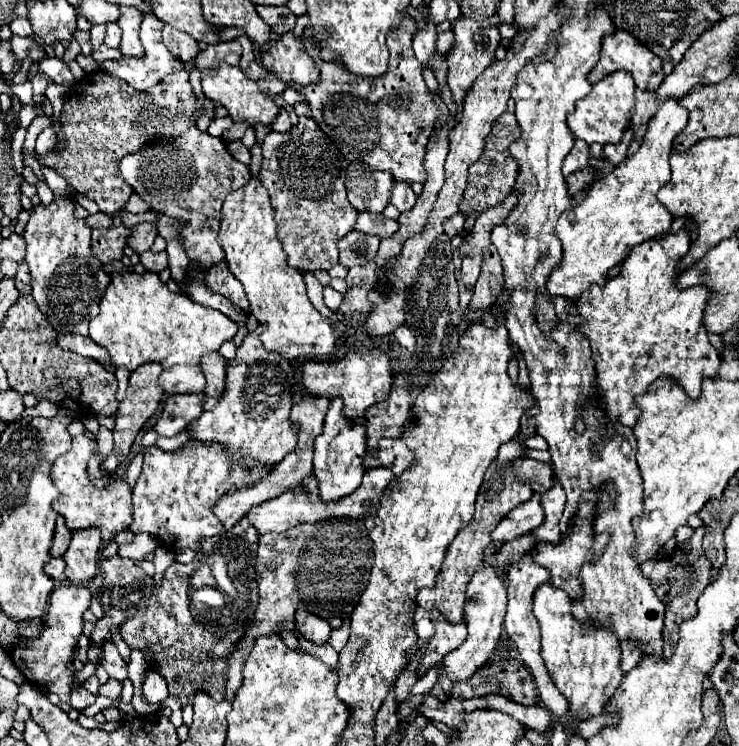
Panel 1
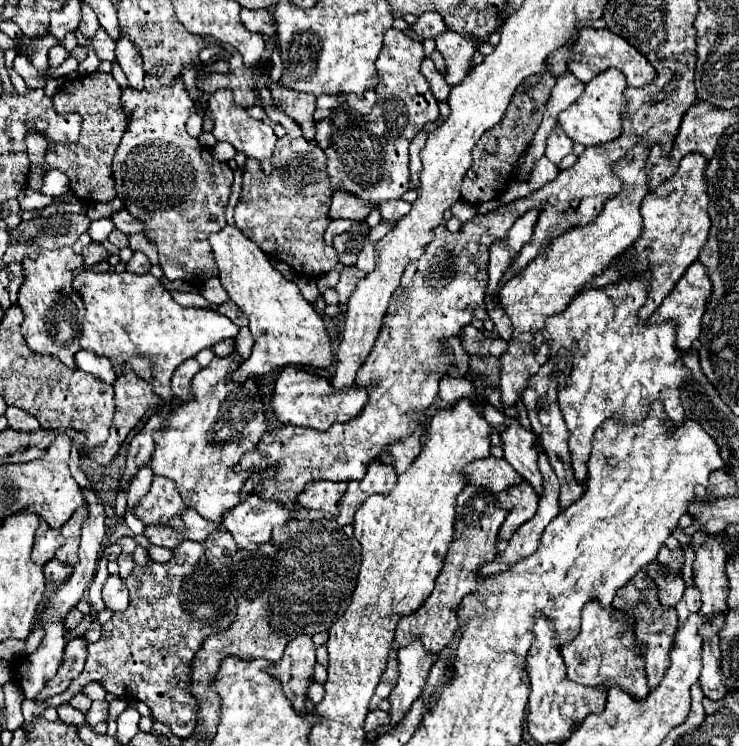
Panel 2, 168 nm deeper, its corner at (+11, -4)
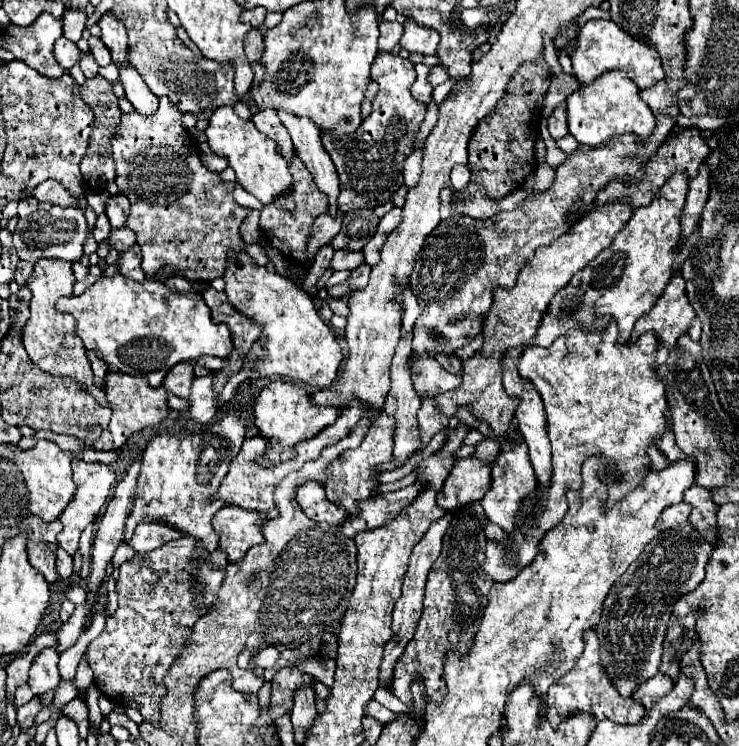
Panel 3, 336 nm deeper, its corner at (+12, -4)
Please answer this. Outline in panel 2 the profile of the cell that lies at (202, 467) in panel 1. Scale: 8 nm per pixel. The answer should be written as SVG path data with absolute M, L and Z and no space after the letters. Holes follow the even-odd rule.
M153 477L149 493L139 501L135 511L145 525L171 525L181 529L181 513L185 509L175 483L165 477Z

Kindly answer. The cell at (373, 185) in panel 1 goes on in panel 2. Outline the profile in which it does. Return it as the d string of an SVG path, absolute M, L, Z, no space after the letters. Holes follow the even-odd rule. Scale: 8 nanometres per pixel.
M337 191L333 195L331 207L329 207L329 217L331 219L349 219L349 221L363 221L369 211L373 207L369 207L369 203L363 203L361 199L357 199L351 193L345 191Z

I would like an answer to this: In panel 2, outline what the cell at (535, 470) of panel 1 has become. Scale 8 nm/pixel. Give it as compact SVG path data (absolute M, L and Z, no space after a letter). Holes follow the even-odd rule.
M485 457L479 461L473 461L465 471L465 481L473 483L477 487L489 487L489 491L497 493L505 487L511 487L515 483L521 483L521 475L505 461L495 457Z

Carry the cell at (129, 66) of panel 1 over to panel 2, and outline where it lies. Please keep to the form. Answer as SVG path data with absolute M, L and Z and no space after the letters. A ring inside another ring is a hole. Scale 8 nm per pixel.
M147 75L143 91L135 91L131 87L123 89L121 109L125 111L125 115L129 115L129 123L113 159L117 197L125 203L135 219L145 223L145 237L157 247L159 265L165 277L169 281L181 279L193 287L201 287L201 283L219 273L207 237L209 233L225 227L225 207L233 185L233 171L227 163L215 161L211 157L211 151L207 147L201 147L201 143L187 133L185 121L187 117L197 113L197 107L189 97L183 79L161 83L161 79Z

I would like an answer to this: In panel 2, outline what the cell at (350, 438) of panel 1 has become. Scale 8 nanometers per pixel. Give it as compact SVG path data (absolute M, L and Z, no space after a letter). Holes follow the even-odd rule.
M343 481L308 483L305 486L305 491L301 491L301 495L297 499L299 499L299 503L305 509L313 509L313 511L323 511L323 513L337 515L337 501L345 493L345 489L348 487L347 483Z

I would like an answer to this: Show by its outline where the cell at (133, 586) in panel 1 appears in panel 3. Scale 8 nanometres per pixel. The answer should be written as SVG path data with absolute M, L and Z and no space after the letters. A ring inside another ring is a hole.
M32 697L30 703L22 705L22 707L18 709L18 723L20 723L20 727L22 727L22 729L32 727L32 725L34 725L34 717L36 717L36 713L38 713L40 709L42 709L42 697Z

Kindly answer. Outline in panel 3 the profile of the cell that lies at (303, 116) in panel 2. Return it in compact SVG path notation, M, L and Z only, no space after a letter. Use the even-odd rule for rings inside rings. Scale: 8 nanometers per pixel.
M278 111L278 115L292 137L296 155L302 159L306 169L314 175L314 181L320 187L320 191L328 195L328 205L330 205L328 211L332 211L334 215L338 209L336 199L340 193L340 185L338 185L334 163L320 143L320 131L316 129L316 123L310 117L290 115L288 111Z

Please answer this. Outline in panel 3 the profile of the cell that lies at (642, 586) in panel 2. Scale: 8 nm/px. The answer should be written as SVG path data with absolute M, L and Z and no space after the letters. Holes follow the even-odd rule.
M656 673L654 677L646 679L646 683L642 683L642 685L636 689L634 697L646 707L646 711L650 711L650 709L654 707L654 703L672 689L672 683L674 683L674 681L672 681L668 675Z

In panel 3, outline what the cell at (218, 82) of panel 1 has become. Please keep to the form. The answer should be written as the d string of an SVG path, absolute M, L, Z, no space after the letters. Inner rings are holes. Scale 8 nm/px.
M218 107L214 111L206 129L206 137L212 151L226 155L230 167L236 171L236 181L262 203L272 203L276 197L284 195L290 189L292 177L286 159L278 151L278 145L270 137L260 133L252 121L240 119L232 107Z

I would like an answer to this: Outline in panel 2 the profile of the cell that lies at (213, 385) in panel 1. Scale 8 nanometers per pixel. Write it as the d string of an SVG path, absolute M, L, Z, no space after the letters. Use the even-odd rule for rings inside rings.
M189 359L189 361L181 363L181 367L177 367L177 371L173 373L173 379L171 379L171 389L173 389L175 397L179 397L181 401L191 399L191 379L193 379L193 375L197 375L197 371L201 371L201 367L195 359Z

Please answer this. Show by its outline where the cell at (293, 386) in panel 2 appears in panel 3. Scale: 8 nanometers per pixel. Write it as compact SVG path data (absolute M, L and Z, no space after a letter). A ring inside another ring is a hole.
M276 379L270 385L266 385L254 405L254 417L256 417L256 427L260 431L260 435L270 439L268 451L264 457L258 459L260 465L272 465L272 463L280 463L292 457L292 447L298 441L310 439L312 435L320 433L324 427L332 425L340 415L340 409L336 407L318 407L312 403L310 393L300 385L300 383L292 383L292 381L284 381L284 379Z

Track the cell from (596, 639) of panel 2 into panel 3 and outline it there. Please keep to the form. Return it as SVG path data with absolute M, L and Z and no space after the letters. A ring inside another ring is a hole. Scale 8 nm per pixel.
M594 629L586 631L584 653L580 655L576 667L572 671L568 671L564 677L560 677L548 689L546 703L548 703L548 719L550 719L552 727L558 727L562 717L566 717L572 711L592 713L592 715L596 715L596 719L612 719L616 723L638 723L646 713L640 701L636 701L634 697L624 699L618 693L618 689L612 685L608 673L604 671L604 667L600 663L600 639L596 637Z

